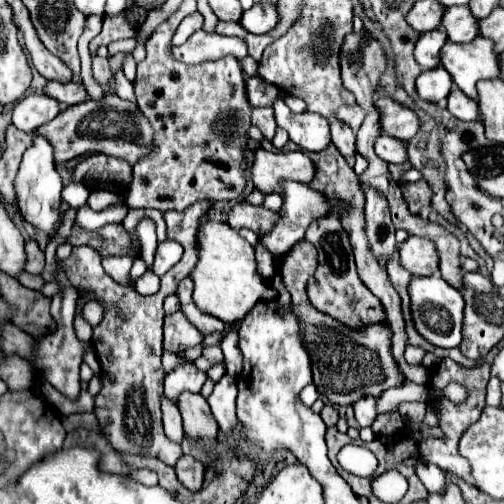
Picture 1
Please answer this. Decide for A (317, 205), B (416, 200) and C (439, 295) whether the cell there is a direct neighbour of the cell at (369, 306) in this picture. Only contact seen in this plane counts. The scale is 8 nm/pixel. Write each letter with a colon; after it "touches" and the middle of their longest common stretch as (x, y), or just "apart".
A: touches (319, 219)
B: apart
C: apart

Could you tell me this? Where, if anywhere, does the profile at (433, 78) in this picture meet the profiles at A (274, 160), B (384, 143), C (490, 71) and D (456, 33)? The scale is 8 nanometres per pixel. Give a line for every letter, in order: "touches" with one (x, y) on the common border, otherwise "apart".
A: apart
B: apart
C: touches (447, 73)
D: apart

